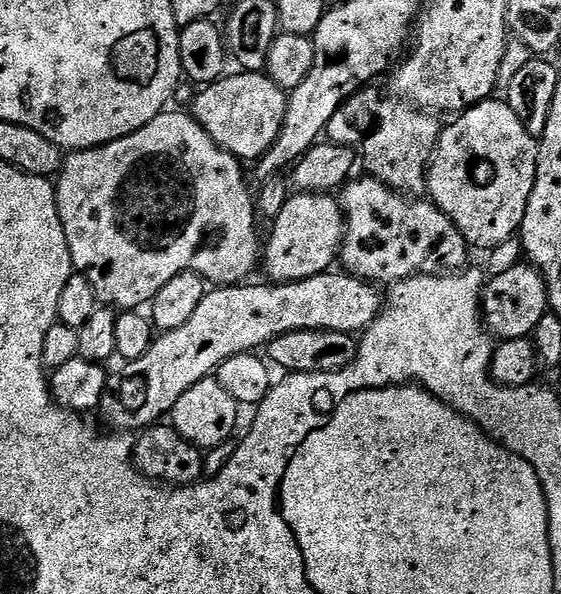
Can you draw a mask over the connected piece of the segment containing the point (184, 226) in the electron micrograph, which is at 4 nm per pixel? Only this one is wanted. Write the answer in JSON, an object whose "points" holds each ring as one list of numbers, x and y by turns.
{"points":[[166,110,159,113,147,126,135,130,135,134,127,134,127,138,119,138,102,148,86,148,74,151,65,160,61,168,61,177,56,177,57,209,63,222,63,230,67,234,67,246,71,250,74,269,91,282,98,301,105,306,116,306,121,310,137,310,148,305,181,272,194,272,213,286,237,286,248,281,253,267,258,267,263,256,263,240,257,237,257,224,259,217,255,207,255,196,249,193,249,184,245,181,245,172,242,161,228,152,226,148,216,144,203,130,203,126,188,111,172,112]]}

